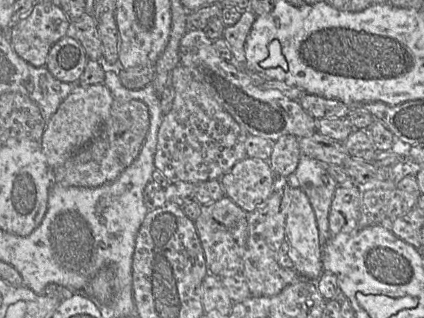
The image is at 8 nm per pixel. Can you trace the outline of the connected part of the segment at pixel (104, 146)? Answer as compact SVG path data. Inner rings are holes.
M114 99L110 113L96 136L62 165L52 169L52 181L65 186L89 188L113 182L138 157L149 127L150 115L145 103L136 99Z

